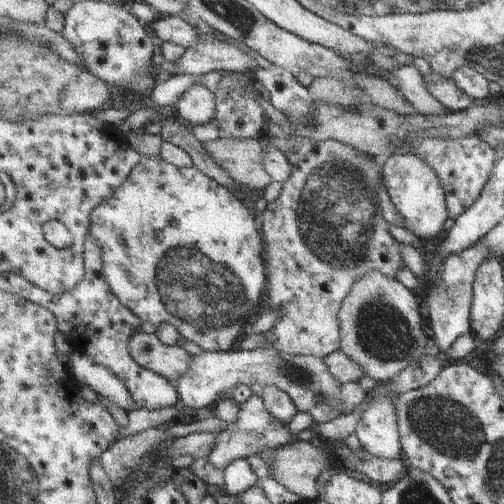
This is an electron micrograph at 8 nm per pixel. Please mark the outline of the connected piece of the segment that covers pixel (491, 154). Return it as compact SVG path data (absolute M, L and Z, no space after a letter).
M472 134L467 138L421 138L409 142L408 149L397 150L403 154L415 152L417 156L423 156L437 170L437 176L441 176L441 184L444 185L445 194L449 208L449 217L459 218L464 212L477 202L481 193L488 186L489 179L494 173L494 166L497 160L497 152L491 144L487 144L483 138Z

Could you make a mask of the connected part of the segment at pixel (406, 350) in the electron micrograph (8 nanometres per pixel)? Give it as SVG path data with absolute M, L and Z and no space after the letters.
M369 272L361 278L345 299L341 308L341 352L361 366L365 376L389 382L401 374L409 364L425 358L427 336L423 332L423 318L419 300L401 281L381 272Z

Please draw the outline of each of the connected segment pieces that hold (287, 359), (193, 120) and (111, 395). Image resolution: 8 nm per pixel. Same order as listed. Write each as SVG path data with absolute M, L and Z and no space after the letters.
M276 348L235 350L221 352L205 351L194 356L191 372L185 372L175 386L181 396L181 408L190 411L197 408L212 408L216 403L230 395L239 384L253 386L255 382L262 387L277 386L291 396L300 411L307 412L314 423L331 422L333 418L349 414L349 404L345 404L341 382L329 372L325 360L313 355L290 355Z
M205 85L191 86L177 101L174 115L189 124L209 124L217 116L216 94Z
M80 350L74 351L71 356L71 366L76 379L101 396L105 396L113 404L119 408L125 409L138 408L133 400L132 393L125 386L124 380L117 376L113 370L109 370L107 366L101 366L94 361L91 356L82 353Z

